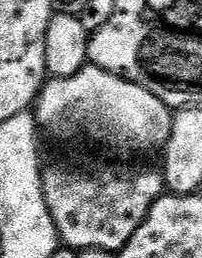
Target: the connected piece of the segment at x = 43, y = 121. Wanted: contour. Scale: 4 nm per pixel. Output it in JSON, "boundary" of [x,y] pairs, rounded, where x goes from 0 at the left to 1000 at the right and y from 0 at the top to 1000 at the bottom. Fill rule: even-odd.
{"boundary":[[[441,244],[376,291],[233,310],[188,364],[178,450],[193,504],[233,500],[307,547],[431,531],[485,562],[569,562],[624,593],[797,581],[851,508],[851,426],[752,353]]]}

